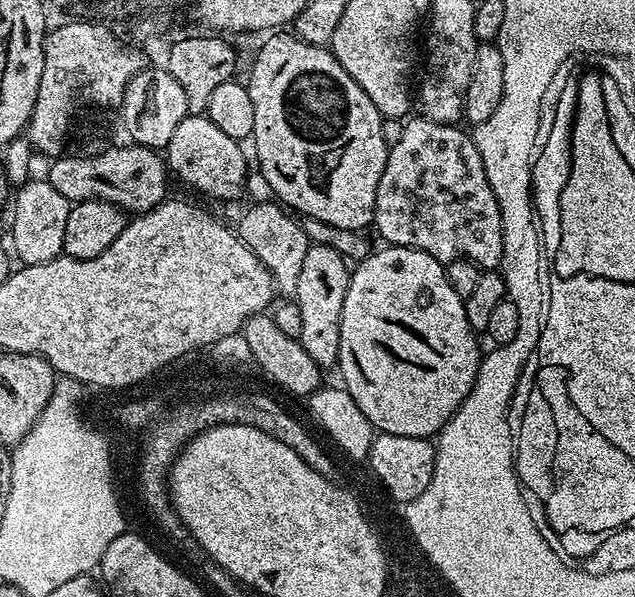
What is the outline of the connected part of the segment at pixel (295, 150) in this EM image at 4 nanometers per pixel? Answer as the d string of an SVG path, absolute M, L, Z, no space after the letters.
M273 33L266 38L270 39L258 49L247 78L251 105L255 105L251 144L257 150L261 175L278 195L274 196L298 216L327 221L335 229L365 231L373 223L379 177L383 177L389 156L385 131L381 128L383 116L375 109L371 97L355 85L351 73L339 65L328 46L311 45L293 33L281 34L285 33Z

